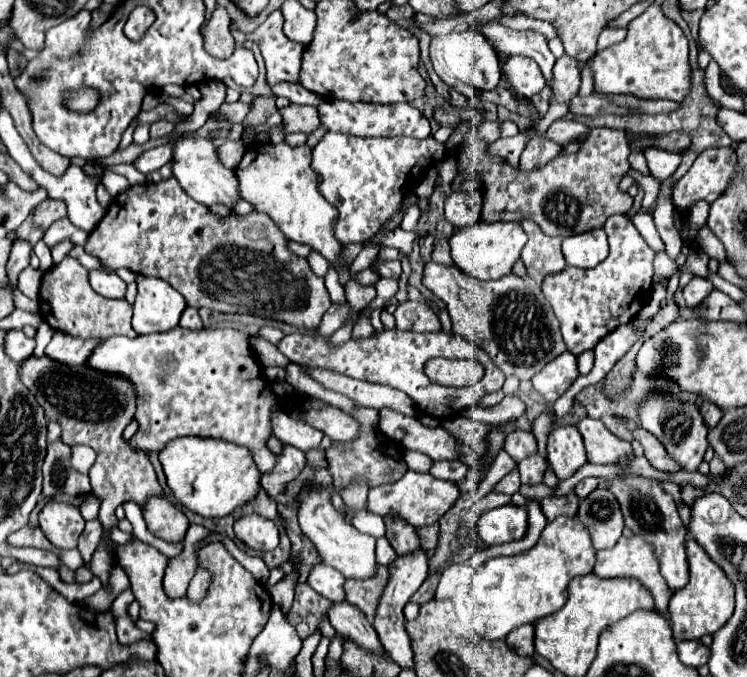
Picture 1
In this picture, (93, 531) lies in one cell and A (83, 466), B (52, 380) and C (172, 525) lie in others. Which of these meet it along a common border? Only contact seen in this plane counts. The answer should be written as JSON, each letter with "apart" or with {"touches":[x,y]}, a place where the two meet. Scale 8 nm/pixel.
{"A":"apart","B":{"touches":[102,526]},"C":"apart"}

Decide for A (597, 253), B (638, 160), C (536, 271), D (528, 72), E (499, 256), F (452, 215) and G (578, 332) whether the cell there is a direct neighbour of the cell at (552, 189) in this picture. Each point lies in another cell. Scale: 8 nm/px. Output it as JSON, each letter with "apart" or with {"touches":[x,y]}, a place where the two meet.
{"A":{"touches":[582,232]},"B":{"touches":[628,160]},"C":{"touches":[540,228]},"D":"apart","E":{"touches":[500,220]},"F":{"touches":[482,205]},"G":{"touches":[613,215]}}

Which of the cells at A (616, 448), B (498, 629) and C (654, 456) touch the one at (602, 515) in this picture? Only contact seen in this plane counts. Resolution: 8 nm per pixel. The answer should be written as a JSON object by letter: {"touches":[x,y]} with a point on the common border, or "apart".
{"A":"apart","B":{"touches":[589,533]},"C":"apart"}

